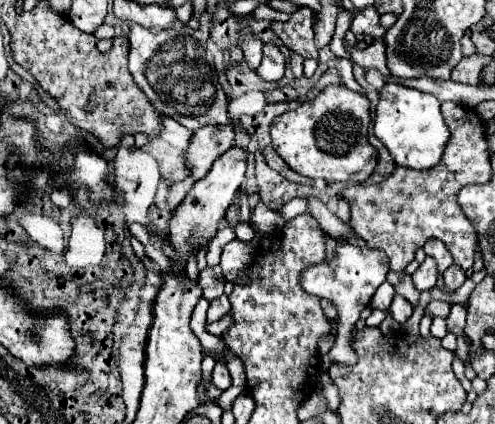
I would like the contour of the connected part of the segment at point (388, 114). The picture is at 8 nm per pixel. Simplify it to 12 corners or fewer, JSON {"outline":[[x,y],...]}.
{"outline":[[388,82],[374,136],[398,166],[438,164],[450,132],[436,96]]}

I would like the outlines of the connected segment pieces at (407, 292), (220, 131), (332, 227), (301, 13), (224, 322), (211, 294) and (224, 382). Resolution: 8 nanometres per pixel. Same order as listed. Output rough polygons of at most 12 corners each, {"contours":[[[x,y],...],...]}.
{"contours":[[[390,270],[387,281],[415,307],[420,292],[404,271]],[[206,126],[192,134],[186,168],[204,178],[234,144],[232,126]],[[308,196],[308,214],[332,236],[354,232],[318,198]],[[300,8],[272,30],[292,52],[318,60],[314,12]],[[226,314],[218,322],[208,322],[206,330],[220,336],[230,324],[232,314]],[[206,266],[198,282],[204,298],[214,300],[224,294],[220,266]],[[218,362],[212,370],[212,382],[226,390],[232,386],[226,362]]]}

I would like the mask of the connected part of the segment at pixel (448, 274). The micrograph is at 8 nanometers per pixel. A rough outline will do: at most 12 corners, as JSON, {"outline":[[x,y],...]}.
{"outline":[[456,264],[442,274],[450,292],[464,284],[466,274]]}

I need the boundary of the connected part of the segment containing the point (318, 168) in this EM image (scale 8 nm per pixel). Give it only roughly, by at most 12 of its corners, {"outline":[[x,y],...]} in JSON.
{"outline":[[346,86],[276,116],[298,174],[360,184],[374,172],[370,102]]}

